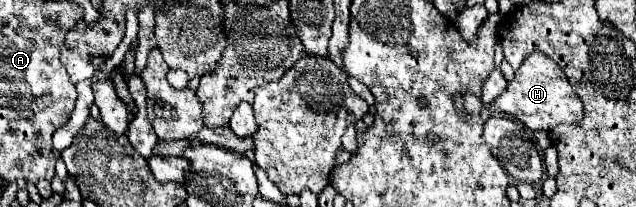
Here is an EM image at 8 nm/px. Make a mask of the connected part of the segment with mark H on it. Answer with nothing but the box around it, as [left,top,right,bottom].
[493,53,583,131]

